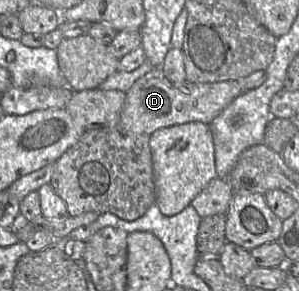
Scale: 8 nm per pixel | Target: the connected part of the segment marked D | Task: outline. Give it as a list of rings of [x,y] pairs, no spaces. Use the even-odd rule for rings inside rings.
[[[160,67],[139,78],[132,87],[126,91],[125,102],[122,107],[118,127],[127,134],[151,135],[154,131],[179,124],[200,121],[210,124],[222,111],[228,107],[244,91],[237,81],[214,83],[189,83],[175,84],[167,79]]]

